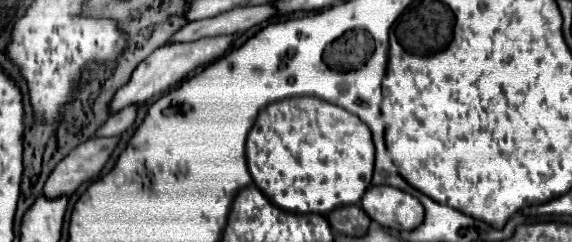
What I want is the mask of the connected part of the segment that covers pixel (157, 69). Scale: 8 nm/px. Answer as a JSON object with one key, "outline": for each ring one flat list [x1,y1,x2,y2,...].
{"outline":[[232,35,232,37,216,37,216,39,200,39,196,43,166,43,166,45,162,45,148,59,144,59,136,67,136,71,132,73,130,81,124,87,120,87,120,91,116,91,116,95,112,97,112,103,110,103,110,113,118,113,120,109,124,109,128,105,140,105,140,103,152,99,154,95,168,91,172,85,176,85,178,81,182,81,196,67,208,65,214,59,222,57,224,51,232,45,232,41,236,37,238,35]]}

